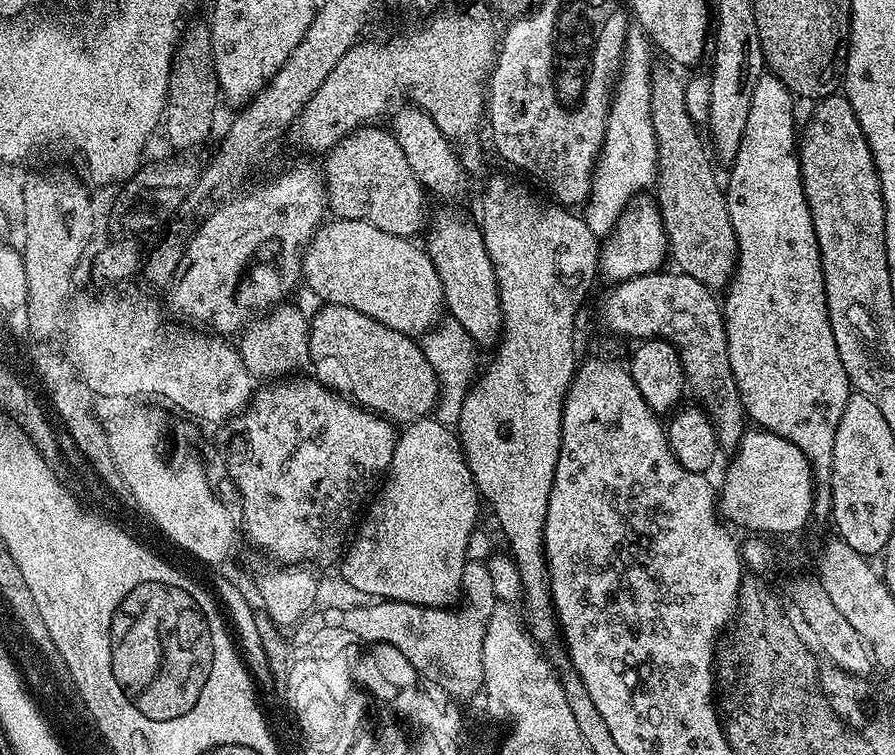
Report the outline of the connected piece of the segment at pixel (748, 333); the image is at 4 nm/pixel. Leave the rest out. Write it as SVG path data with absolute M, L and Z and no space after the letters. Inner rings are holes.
M771 74L760 77L758 86L754 86L754 99L750 102L750 118L746 118L746 134L742 134L742 146L738 146L738 154L731 161L732 173L726 180L726 195L728 197L728 213L730 222L734 226L736 235L736 271L726 285L728 297L722 300L725 334L728 335L730 370L733 371L734 382L741 394L742 406L747 419L757 429L773 432L786 438L806 457L812 465L812 475L817 481L831 481L832 455L834 454L834 440L838 434L838 424L842 422L842 414L850 395L850 385L846 369L842 364L835 346L834 334L831 333L830 318L827 310L827 296L824 293L823 268L820 265L819 244L815 238L811 213L804 199L803 178L800 176L800 158L798 155L798 126L792 117L792 103L794 97L788 87Z

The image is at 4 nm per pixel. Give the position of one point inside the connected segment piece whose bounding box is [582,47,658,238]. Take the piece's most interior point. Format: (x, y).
(627, 168)

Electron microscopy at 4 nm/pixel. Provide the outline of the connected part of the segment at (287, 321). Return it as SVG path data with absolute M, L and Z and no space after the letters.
M290 302L277 304L263 318L249 323L243 329L242 335L239 337L241 340L238 340L240 357L252 371L253 377L288 378L299 373L296 372L299 368L309 367L308 329L310 320L307 315L304 317L302 309L294 308L291 304Z

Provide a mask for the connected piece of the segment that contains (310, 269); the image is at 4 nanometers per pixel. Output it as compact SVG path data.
M338 218L325 223L307 245L301 261L302 278L305 285L308 284L309 288L322 298L321 301L358 310L390 326L390 330L398 330L407 336L420 338L433 331L434 325L441 319L444 291L427 251L415 244L415 241L407 237L386 234L384 230L370 223Z

